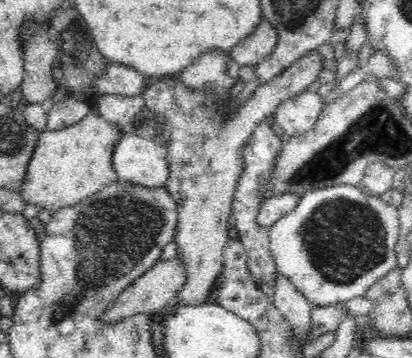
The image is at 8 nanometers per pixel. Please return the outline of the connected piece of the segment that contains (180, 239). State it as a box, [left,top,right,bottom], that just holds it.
[141,51,329,305]

